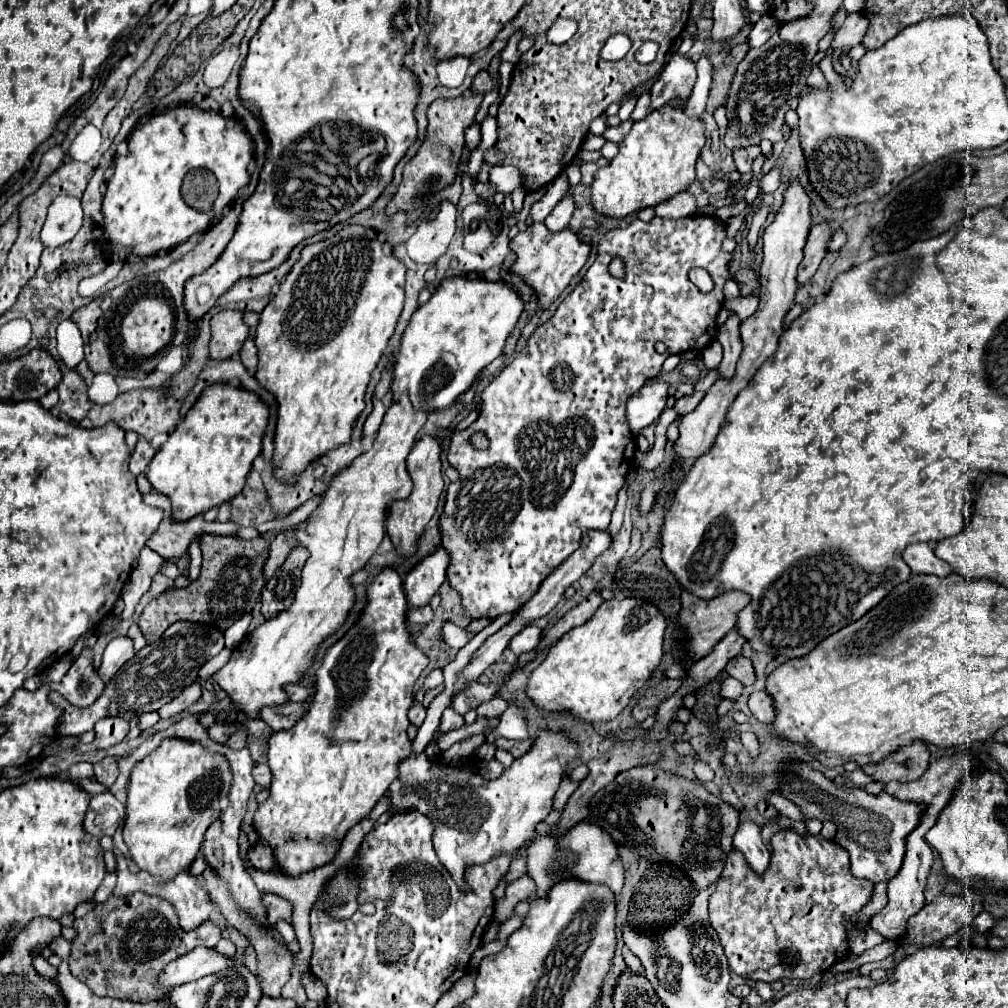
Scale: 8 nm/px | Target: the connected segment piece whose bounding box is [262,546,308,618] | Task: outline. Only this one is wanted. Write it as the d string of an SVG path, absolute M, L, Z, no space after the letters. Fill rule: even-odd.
M296 548L276 570L276 574L268 580L264 592L262 592L262 616L274 618L278 612L288 610L294 602L296 590L300 586L300 572L304 568L304 562L308 560L306 548Z

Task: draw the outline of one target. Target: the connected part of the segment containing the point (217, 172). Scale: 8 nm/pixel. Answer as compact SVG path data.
M176 106L176 108L164 110L162 114L154 116L152 120L148 120L146 124L142 124L140 128L136 128L132 132L128 154L122 158L116 158L116 162L114 162L114 174L108 180L108 188L106 188L104 202L102 202L104 222L102 222L102 240L100 242L108 244L108 252L120 254L122 258L126 258L130 254L144 258L144 256L154 256L160 252L170 252L178 244L186 242L192 234L210 228L210 224L220 218L224 206L228 206L238 196L240 188L244 188L250 182L248 164L252 160L252 152L254 152L254 142L252 142L252 138L248 138L248 134L244 134L244 126L240 126L240 122L236 122L236 118L224 118L224 116L220 116L220 112L206 112L206 110L188 108L188 106Z

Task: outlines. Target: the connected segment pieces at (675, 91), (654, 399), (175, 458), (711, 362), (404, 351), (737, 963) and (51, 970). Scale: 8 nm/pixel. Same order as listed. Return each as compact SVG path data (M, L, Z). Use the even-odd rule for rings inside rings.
M674 54L650 88L650 112L660 110L662 106L674 100L678 100L680 104L688 102L694 82L696 82L696 64L686 56Z
M648 382L626 404L626 422L632 434L640 434L646 426L654 424L668 400L666 382Z
M228 384L208 386L168 442L152 458L146 478L172 502L172 520L186 522L242 492L254 458L262 450L268 406L254 392Z
M714 340L712 344L708 344L704 350L702 350L702 354L704 354L704 366L706 366L706 370L710 372L710 370L714 370L720 362L722 362L722 346Z
M464 276L444 280L432 298L412 314L402 334L390 384L392 400L398 402L398 398L406 394L414 410L424 410L426 414L448 408L472 386L480 370L502 354L504 342L516 326L522 308L520 296L502 282L470 280ZM438 362L442 362L444 368L432 374L430 370Z
M780 830L772 838L772 848L772 866L764 878L748 870L748 864L744 858L740 858L738 850L732 850L732 854L728 854L720 882L710 894L710 922L718 932L730 970L738 976L762 982L810 978L828 970L834 962L846 958L848 934L844 922L870 902L874 884L852 876L848 852L834 840L826 840L822 836L800 836L790 830Z
M34 956L34 968L36 968L36 972L42 976L42 978L46 978L46 980L52 980L54 976L56 976L56 968L54 966L50 966L48 964L48 960L44 960L42 956Z

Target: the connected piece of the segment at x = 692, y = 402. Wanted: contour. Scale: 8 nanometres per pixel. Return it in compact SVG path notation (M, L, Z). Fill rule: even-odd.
M692 392L690 396L678 398L674 408L676 408L680 414L688 414L688 412L692 412L692 410L698 406L698 402L700 402L702 398L704 398L704 392Z

